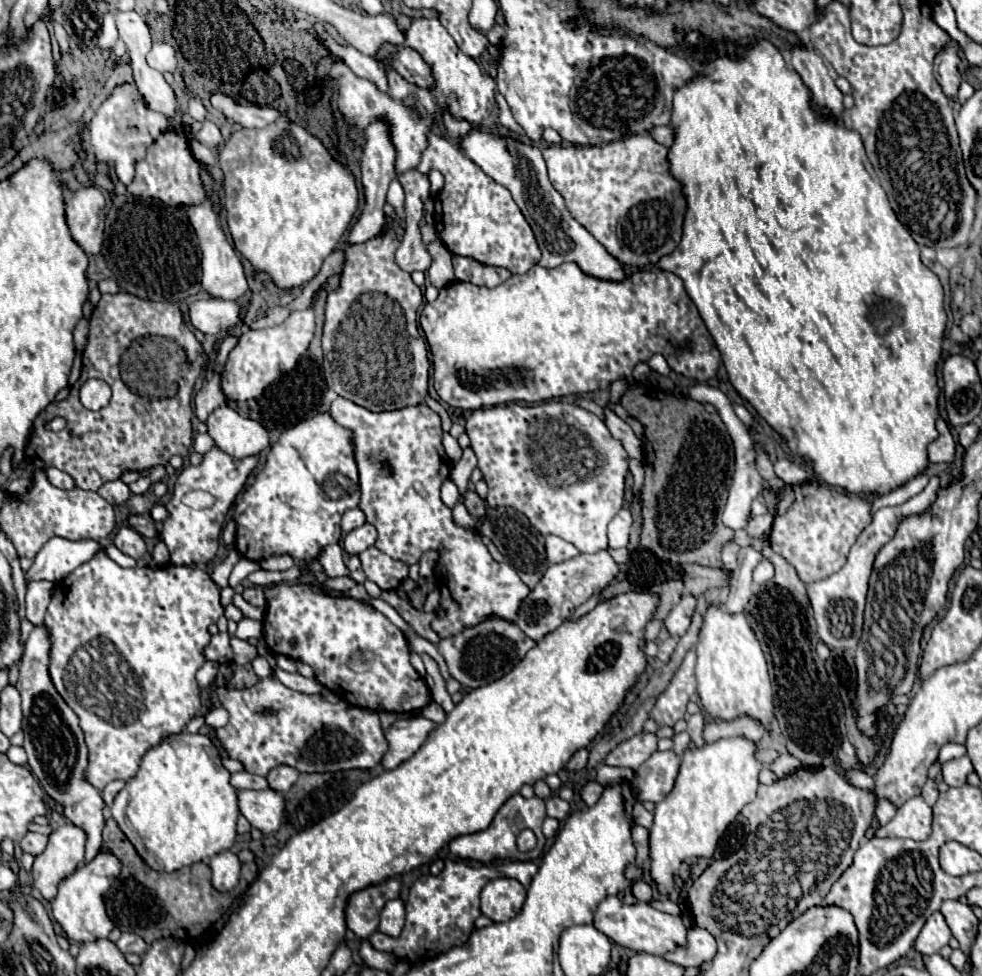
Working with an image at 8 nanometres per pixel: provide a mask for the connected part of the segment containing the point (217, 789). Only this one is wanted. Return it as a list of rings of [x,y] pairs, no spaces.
[[[181,731],[177,735],[165,737],[159,745],[147,749],[139,763],[139,771],[133,779],[125,783],[129,793],[127,801],[127,819],[135,829],[139,843],[133,843],[139,855],[155,871],[177,871],[197,861],[207,861],[209,857],[231,849],[235,843],[235,821],[239,817],[237,791],[229,783],[229,771],[221,765],[221,757],[213,741],[203,733]]]

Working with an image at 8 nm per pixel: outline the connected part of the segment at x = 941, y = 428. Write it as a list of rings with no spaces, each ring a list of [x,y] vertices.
[[[943,419],[937,421],[939,437],[929,445],[931,463],[951,463],[955,459],[955,439],[951,435],[951,425]]]

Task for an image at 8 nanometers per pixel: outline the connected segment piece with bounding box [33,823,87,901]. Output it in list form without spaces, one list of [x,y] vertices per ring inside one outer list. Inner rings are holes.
[[[65,823],[49,835],[47,849],[35,857],[33,885],[47,901],[55,897],[59,881],[71,875],[83,863],[85,841],[87,835],[81,827]]]

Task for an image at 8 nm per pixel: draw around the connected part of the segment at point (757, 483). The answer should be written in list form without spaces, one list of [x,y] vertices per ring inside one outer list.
[[[699,383],[699,385],[693,385],[689,389],[689,397],[695,399],[695,401],[703,401],[703,403],[711,403],[715,405],[715,409],[719,411],[731,439],[733,439],[733,445],[735,445],[735,475],[733,475],[733,483],[731,483],[731,489],[729,489],[729,499],[727,499],[727,505],[725,505],[725,511],[723,511],[723,523],[731,529],[743,529],[747,527],[747,521],[751,519],[751,503],[753,499],[767,487],[763,477],[759,475],[757,467],[755,467],[755,457],[757,457],[757,451],[755,451],[755,443],[747,431],[747,427],[739,421],[739,417],[735,415],[733,407],[731,407],[731,401],[727,399],[727,395],[723,395],[719,389],[711,387],[711,385],[705,385],[705,383]]]

